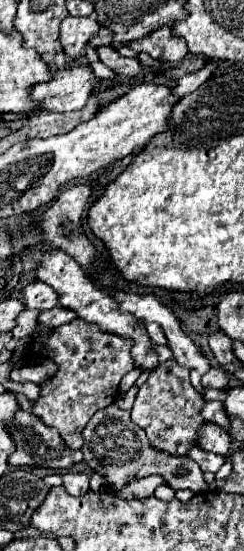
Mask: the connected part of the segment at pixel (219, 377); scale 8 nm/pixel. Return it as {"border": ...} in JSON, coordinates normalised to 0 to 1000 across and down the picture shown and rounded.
{"border":[[[865,666],[840,681],[832,681],[832,688],[824,688],[824,695],[832,695],[832,702],[881,702],[881,706],[914,706],[922,699],[930,699],[930,681],[922,681],[922,673],[914,670],[898,670],[898,666]]]}

